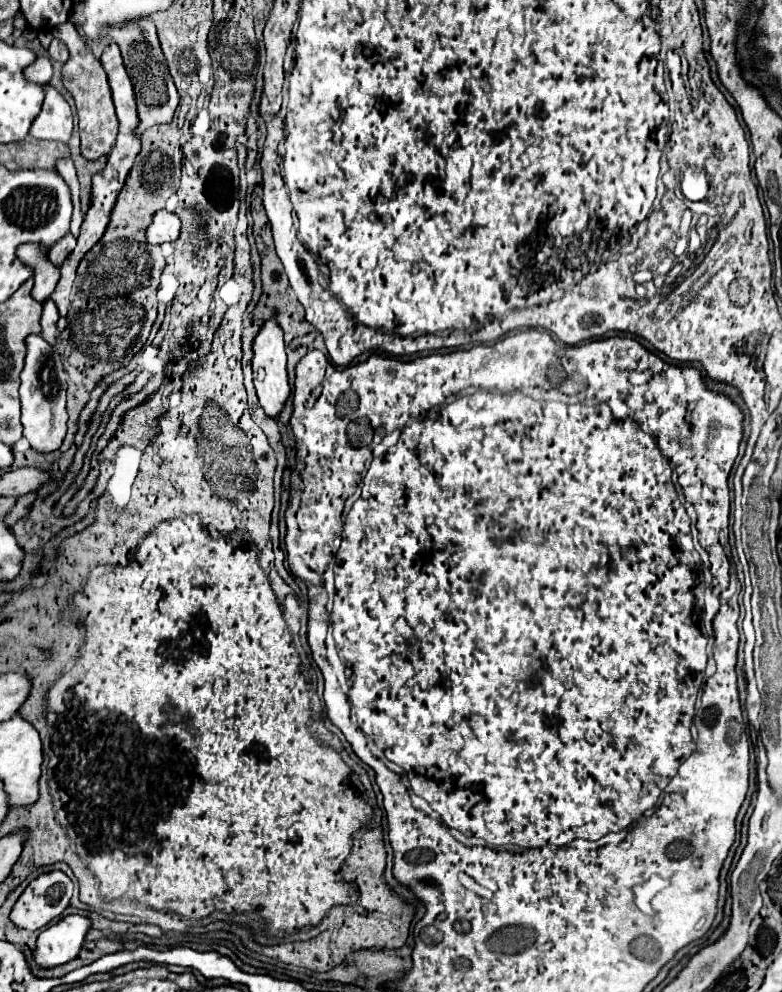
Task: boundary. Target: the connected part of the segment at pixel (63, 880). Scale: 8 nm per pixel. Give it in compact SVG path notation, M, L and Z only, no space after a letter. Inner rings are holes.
M51 870L39 874L33 882L29 882L29 886L15 902L11 920L15 922L15 926L31 932L43 928L53 918L61 916L61 912L69 906L71 894L73 882L65 872Z

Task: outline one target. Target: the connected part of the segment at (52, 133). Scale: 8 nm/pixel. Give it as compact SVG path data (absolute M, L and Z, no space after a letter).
M41 86L41 88L45 88L43 108L35 118L29 134L39 140L55 140L61 144L69 144L71 132L75 128L71 106L53 86Z

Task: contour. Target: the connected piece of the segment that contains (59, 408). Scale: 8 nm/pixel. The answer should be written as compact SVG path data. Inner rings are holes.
M29 334L19 394L21 394L23 436L31 442L31 448L39 452L51 452L61 446L67 432L65 390L67 390L67 374L63 370L61 356L55 352L55 348L49 342L43 340L41 334Z

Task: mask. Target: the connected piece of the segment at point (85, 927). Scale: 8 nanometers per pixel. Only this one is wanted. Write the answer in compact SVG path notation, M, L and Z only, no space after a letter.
M69 914L57 924L45 928L37 938L37 964L41 964L43 968L53 968L73 960L79 954L89 930L89 918L83 914Z

